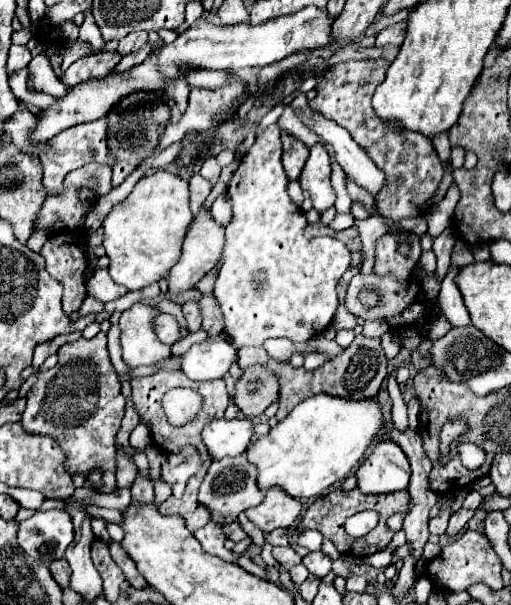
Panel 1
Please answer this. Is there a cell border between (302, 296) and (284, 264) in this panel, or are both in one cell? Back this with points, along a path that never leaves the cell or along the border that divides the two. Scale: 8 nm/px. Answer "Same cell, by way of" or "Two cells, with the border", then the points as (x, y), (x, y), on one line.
Same cell, by way of (294, 293)

